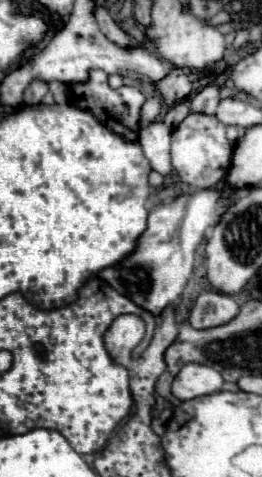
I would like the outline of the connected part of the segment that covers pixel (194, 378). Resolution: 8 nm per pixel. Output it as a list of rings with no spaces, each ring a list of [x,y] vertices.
[[[186,364],[172,382],[172,394],[178,400],[192,400],[196,396],[206,396],[222,388],[222,376],[204,364]]]

